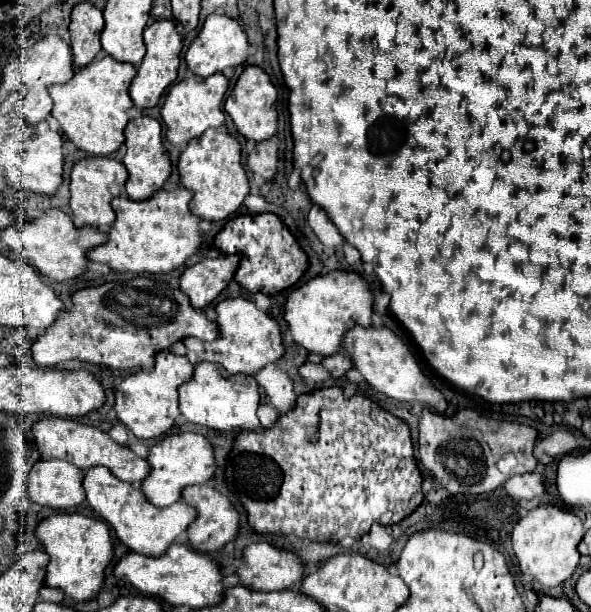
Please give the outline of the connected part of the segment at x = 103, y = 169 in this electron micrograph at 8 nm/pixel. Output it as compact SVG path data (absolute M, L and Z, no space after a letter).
M91 158L89 160L79 160L75 162L71 170L71 212L73 212L73 222L83 228L83 226L93 226L93 228L109 228L115 222L115 212L111 208L111 200L123 194L125 182L127 182L127 168L111 158Z

